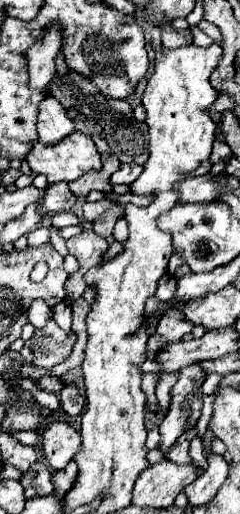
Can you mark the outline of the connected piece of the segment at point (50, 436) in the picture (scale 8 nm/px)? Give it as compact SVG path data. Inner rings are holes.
M53 421L43 431L43 451L49 465L61 471L81 449L81 435L69 423Z

